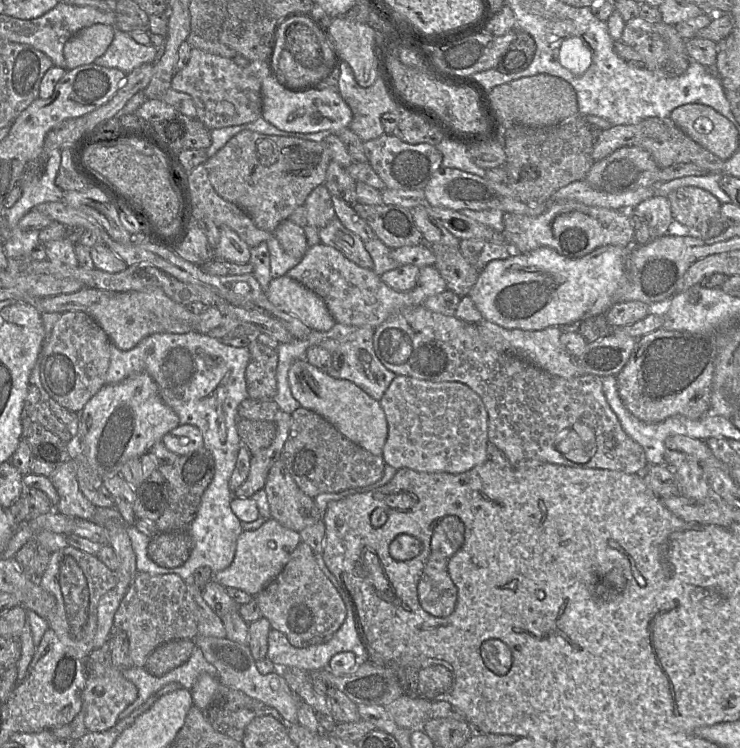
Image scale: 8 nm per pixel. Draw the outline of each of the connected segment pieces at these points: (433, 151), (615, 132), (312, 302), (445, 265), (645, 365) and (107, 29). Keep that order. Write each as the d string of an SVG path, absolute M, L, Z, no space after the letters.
M384 133L376 139L365 141L363 145L369 164L389 189L424 189L443 160L436 146L427 143L409 144L393 134Z
M649 117L637 124L618 125L602 130L595 142L592 157L598 162L625 146L643 148L661 169L677 163L694 163L707 173L723 171L724 160L695 142L669 117Z
M287 275L272 278L265 294L278 310L295 316L312 330L327 332L335 324L322 298Z
M428 244L435 255L434 267L446 282L447 289L460 297L467 295L475 285L480 271L462 255L459 247Z
M658 328L641 336L622 370L616 375L618 393L626 409L646 423L672 416L699 419L708 413L717 356L716 333L691 333Z
M93 24L73 35L63 47L66 70L91 64L102 56L114 38L114 27Z

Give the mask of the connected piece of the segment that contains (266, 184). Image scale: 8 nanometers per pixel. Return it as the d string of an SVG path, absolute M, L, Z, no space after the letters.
M243 130L233 136L217 153L204 163L208 178L219 196L245 211L254 224L273 232L280 222L303 205L310 192L325 182L331 151L324 142L314 142L295 137L266 135Z

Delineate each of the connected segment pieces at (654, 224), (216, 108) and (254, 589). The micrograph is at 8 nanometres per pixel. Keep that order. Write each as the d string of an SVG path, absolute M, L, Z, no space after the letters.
M654 195L640 202L635 207L634 214L647 220L652 239L668 234L673 223L671 203L668 197L664 196Z
M192 48L186 66L174 74L171 88L189 95L195 104L197 118L213 130L247 124L262 117L262 82L267 76L266 61L249 61L241 67L233 59Z
M268 518L258 529L242 531L237 539L232 563L226 569L215 573L212 581L225 588L237 588L256 596L279 575L300 542L299 532L284 527L273 518Z

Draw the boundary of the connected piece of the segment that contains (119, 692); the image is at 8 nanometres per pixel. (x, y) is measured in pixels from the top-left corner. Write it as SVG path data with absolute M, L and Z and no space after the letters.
M114 666L101 677L88 677L83 690L87 730L104 732L115 726L120 713L137 696L137 687Z

